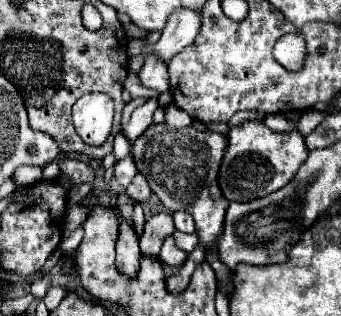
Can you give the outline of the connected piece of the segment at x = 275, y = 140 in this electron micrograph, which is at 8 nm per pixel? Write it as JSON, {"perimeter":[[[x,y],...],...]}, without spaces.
{"perimeter":[[[247,120],[233,126],[227,138],[229,146],[221,162],[219,186],[223,196],[231,202],[249,202],[277,192],[295,178],[299,166],[307,158],[307,146],[299,132],[273,132],[257,120]]]}

